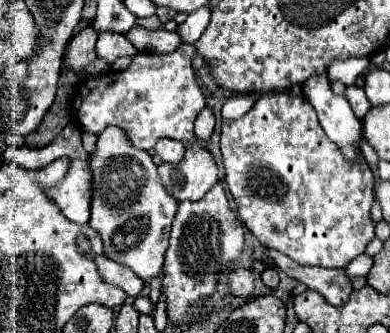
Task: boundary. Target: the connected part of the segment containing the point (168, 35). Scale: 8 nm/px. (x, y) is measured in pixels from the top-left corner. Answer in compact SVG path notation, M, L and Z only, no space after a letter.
M134 26L126 32L126 38L138 48L138 52L152 52L152 54L166 54L170 50L176 50L182 44L182 38L178 32L166 32L166 30L146 30L142 26Z

